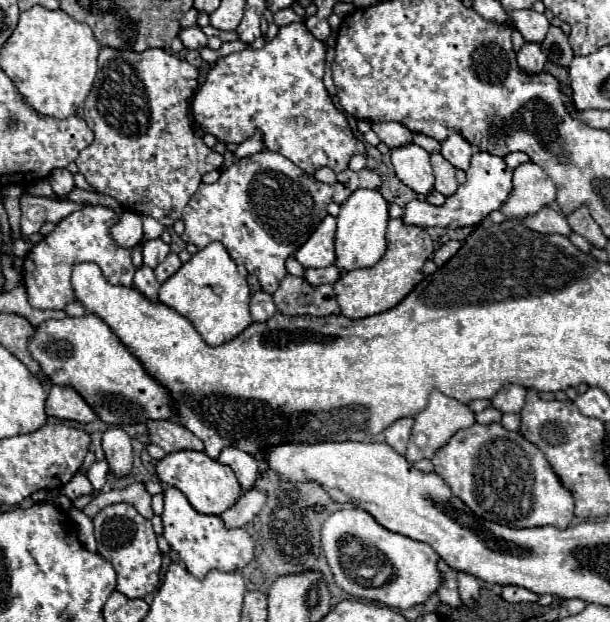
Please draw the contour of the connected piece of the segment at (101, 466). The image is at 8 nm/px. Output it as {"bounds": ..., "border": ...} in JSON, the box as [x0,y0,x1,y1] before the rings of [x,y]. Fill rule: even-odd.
{"bounds":[86,461,108,491],"border":[[[96,461],[96,463],[88,469],[86,477],[88,477],[88,481],[92,483],[94,491],[100,491],[100,489],[104,487],[104,483],[106,483],[106,477],[108,477],[108,463],[106,463],[106,461]]]}

